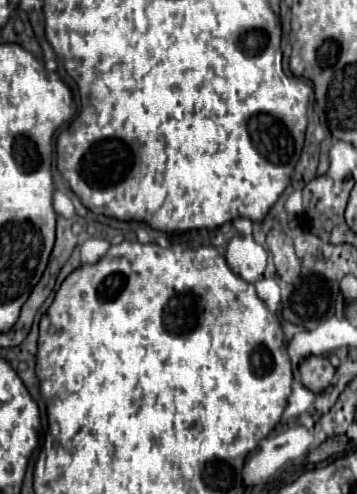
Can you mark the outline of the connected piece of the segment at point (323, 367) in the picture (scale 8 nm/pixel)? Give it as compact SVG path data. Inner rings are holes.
M307 357L299 365L299 373L301 373L301 383L309 391L323 393L331 385L335 369L327 357Z

